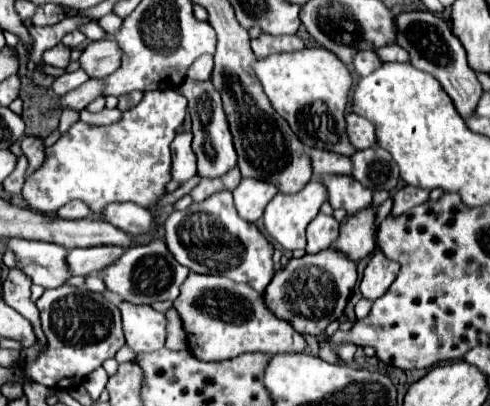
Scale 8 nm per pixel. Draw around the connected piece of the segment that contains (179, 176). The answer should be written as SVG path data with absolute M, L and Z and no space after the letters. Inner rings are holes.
M177 134L173 144L173 166L171 166L171 176L177 184L185 184L187 180L191 180L197 174L195 168L195 154L191 150L191 134Z

